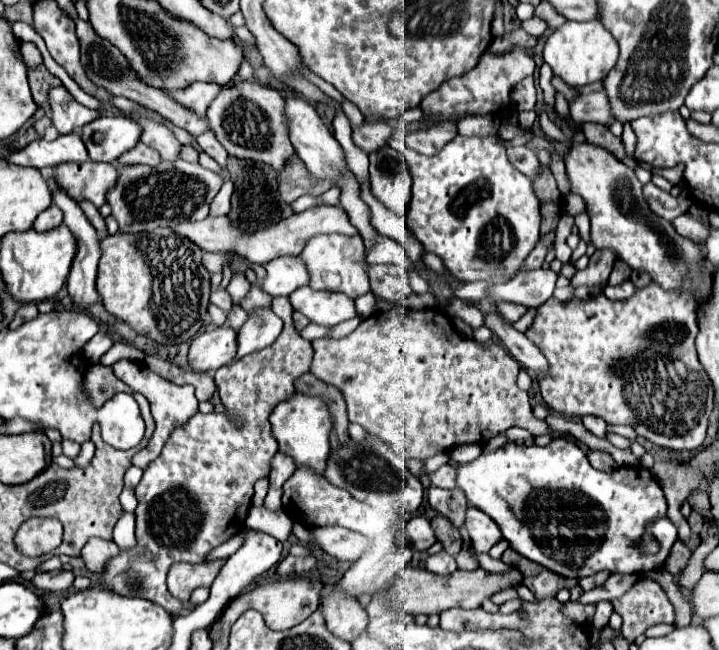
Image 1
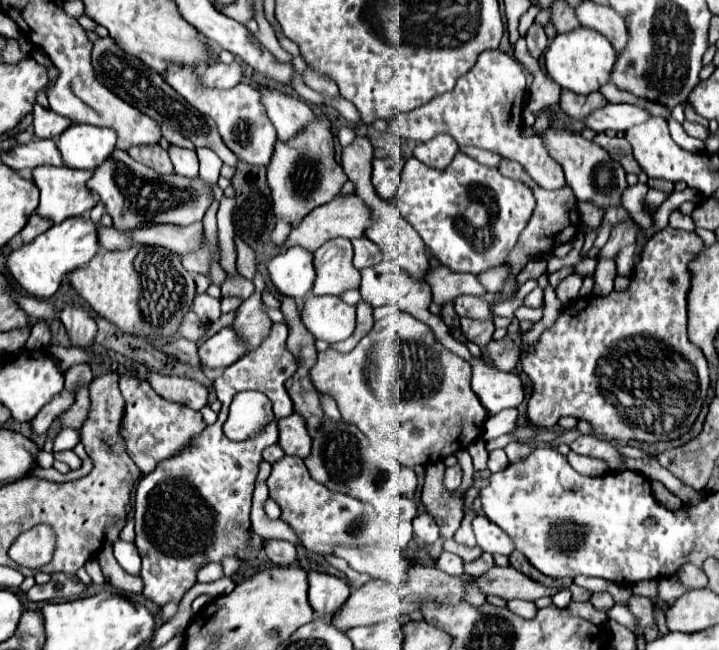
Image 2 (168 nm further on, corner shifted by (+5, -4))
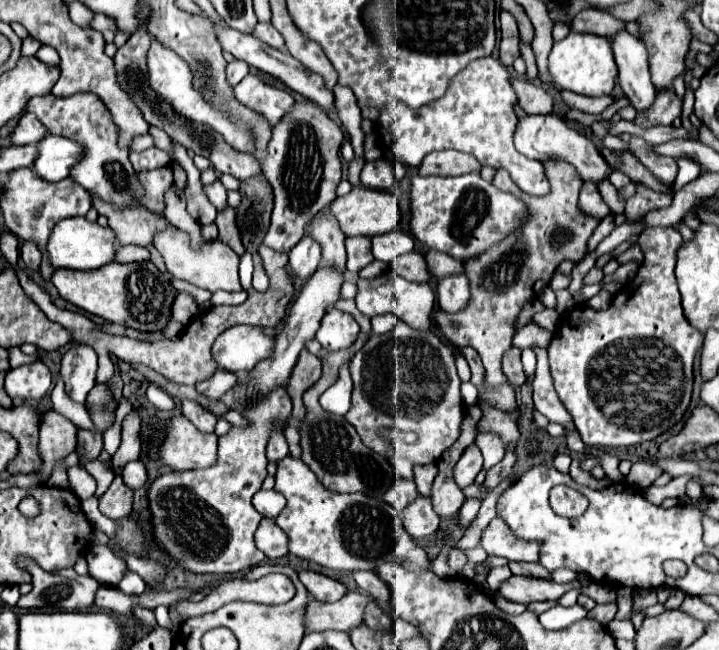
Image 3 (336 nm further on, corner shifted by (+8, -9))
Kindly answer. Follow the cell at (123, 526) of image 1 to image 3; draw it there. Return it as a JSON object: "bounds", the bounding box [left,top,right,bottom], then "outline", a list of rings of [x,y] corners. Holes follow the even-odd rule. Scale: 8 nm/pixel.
{"bounds":[117,570,145,594],"outline":[[[127,570],[117,588],[121,592],[125,592],[125,594],[143,594],[145,592],[145,582],[143,582],[143,578],[137,572]]]}

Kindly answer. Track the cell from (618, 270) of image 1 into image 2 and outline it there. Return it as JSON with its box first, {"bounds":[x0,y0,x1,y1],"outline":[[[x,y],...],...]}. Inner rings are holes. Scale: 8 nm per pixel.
{"bounds":[616,243,636,277],"outline":[[[636,243],[622,247],[622,251],[616,253],[616,265],[618,265],[618,275],[630,277],[632,269],[634,269],[634,251],[636,251]]]}

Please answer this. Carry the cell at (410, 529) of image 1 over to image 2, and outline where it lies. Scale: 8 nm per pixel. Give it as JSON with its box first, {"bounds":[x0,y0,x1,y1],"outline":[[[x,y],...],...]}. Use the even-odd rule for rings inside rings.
{"bounds":[414,513,438,543],"outline":[[[420,513],[414,519],[414,535],[422,541],[422,543],[434,543],[438,539],[438,525],[436,521],[430,517],[430,513]]]}

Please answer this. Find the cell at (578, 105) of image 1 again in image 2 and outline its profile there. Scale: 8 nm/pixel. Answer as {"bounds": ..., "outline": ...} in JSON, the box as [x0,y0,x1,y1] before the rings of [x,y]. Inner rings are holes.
{"bounds":[584,103,652,131],"outline":[[[608,103],[604,109],[594,111],[584,125],[594,129],[594,131],[606,131],[606,129],[614,129],[614,131],[628,131],[634,125],[644,123],[646,119],[650,119],[652,115],[638,107],[638,105],[630,105],[630,103],[620,103],[620,105],[612,105]]]}

